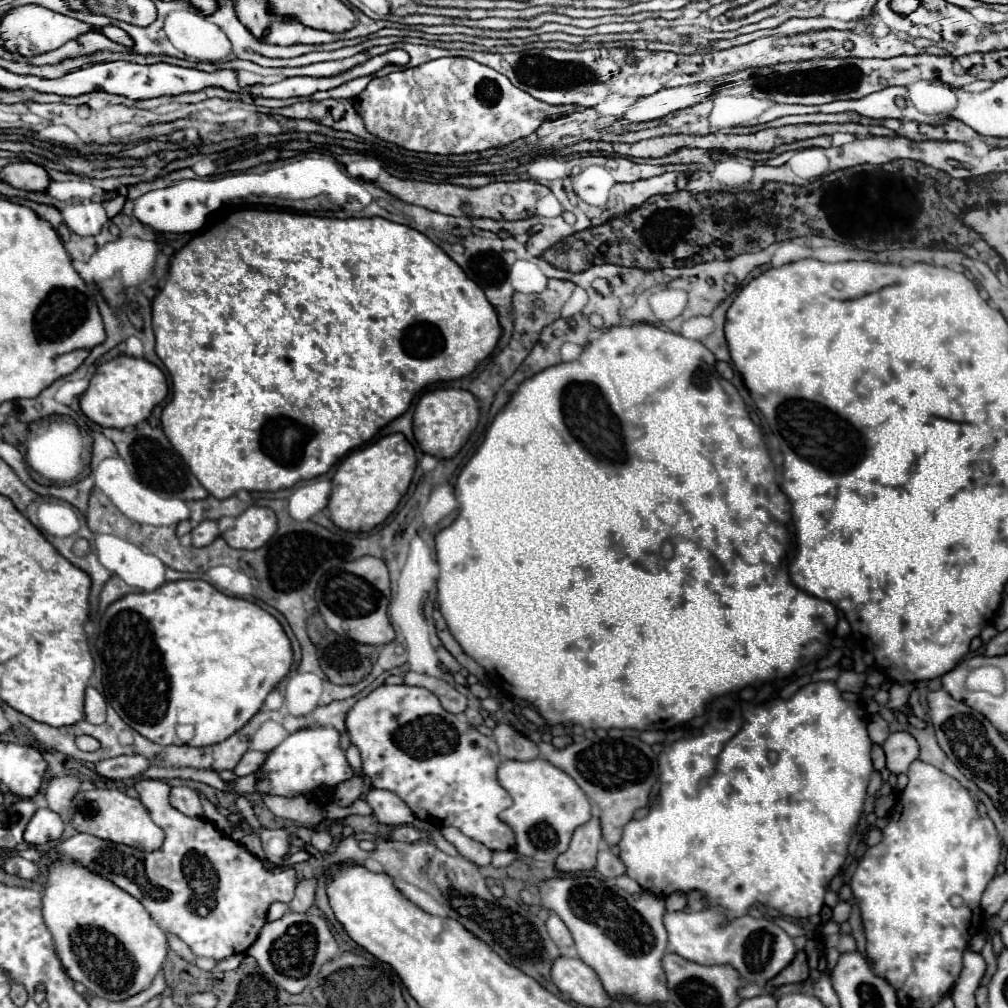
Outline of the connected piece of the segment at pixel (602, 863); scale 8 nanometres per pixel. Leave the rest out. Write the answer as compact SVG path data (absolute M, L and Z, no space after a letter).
M609 850L599 852L595 870L597 870L599 874L603 874L603 876L611 876L611 878L615 878L615 876L623 876L623 874L625 874L625 866L623 866L621 858L615 856L615 854L611 854Z

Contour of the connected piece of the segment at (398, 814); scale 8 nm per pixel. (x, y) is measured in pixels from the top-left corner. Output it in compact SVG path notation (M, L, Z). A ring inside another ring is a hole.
M377 788L369 790L367 804L373 808L375 818L383 824L399 826L399 824L411 824L415 820L411 808L397 794L389 790L377 790Z

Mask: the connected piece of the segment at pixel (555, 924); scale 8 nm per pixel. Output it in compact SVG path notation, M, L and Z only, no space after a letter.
M551 914L547 918L547 932L551 936L551 940L559 946L559 948L567 948L573 946L573 936L569 932L569 928L563 924L563 920L557 914Z

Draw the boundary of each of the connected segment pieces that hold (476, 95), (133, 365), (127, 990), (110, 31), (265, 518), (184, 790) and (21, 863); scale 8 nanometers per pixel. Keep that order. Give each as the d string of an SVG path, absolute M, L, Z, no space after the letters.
M437 58L417 68L405 68L383 78L373 78L353 104L355 110L363 116L365 126L371 134L401 148L431 154L469 154L487 148L501 148L511 144L513 140L529 136L549 116L571 112L575 108L581 110L581 106L549 106L545 102L539 102L531 98L531 94L513 86L507 76L471 58Z
M117 356L105 364L99 364L89 388L81 394L81 410L95 424L105 428L127 428L141 420L147 420L151 410L167 396L165 374L145 358Z
M59 858L49 864L47 886L43 890L43 920L53 934L57 954L67 974L75 982L81 982L95 996L105 1000L119 1002L145 990L167 958L167 936L147 914L143 904L113 882L107 882L107 878L91 874L91 870L87 870L87 866L79 866L79 862L67 862L65 858Z
M108 25L99 29L99 31L105 36L107 36L109 39L125 46L129 50L131 50L134 45L134 42L131 37L128 36L128 34L124 30L116 26Z
M251 506L241 516L233 528L225 530L221 536L227 540L231 548L257 550L263 546L277 530L277 516L271 508Z
M179 786L179 788L171 788L171 796L169 796L171 806L175 806L177 810L181 810L187 816L199 818L203 816L203 808L199 802L199 796L195 790L187 788L187 786Z
M5 856L3 858L3 870L7 874L17 874L25 880L31 880L35 876L39 876L39 870L37 870L37 864L21 858L21 856Z

